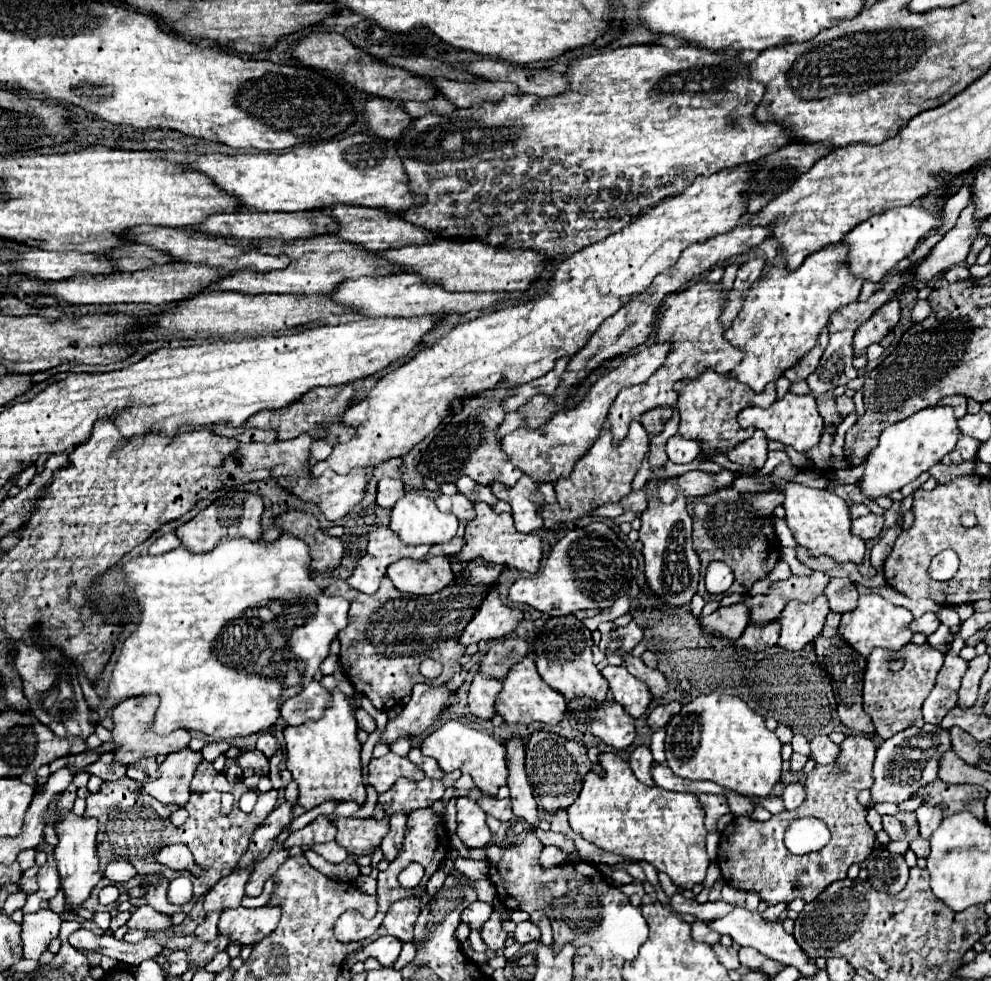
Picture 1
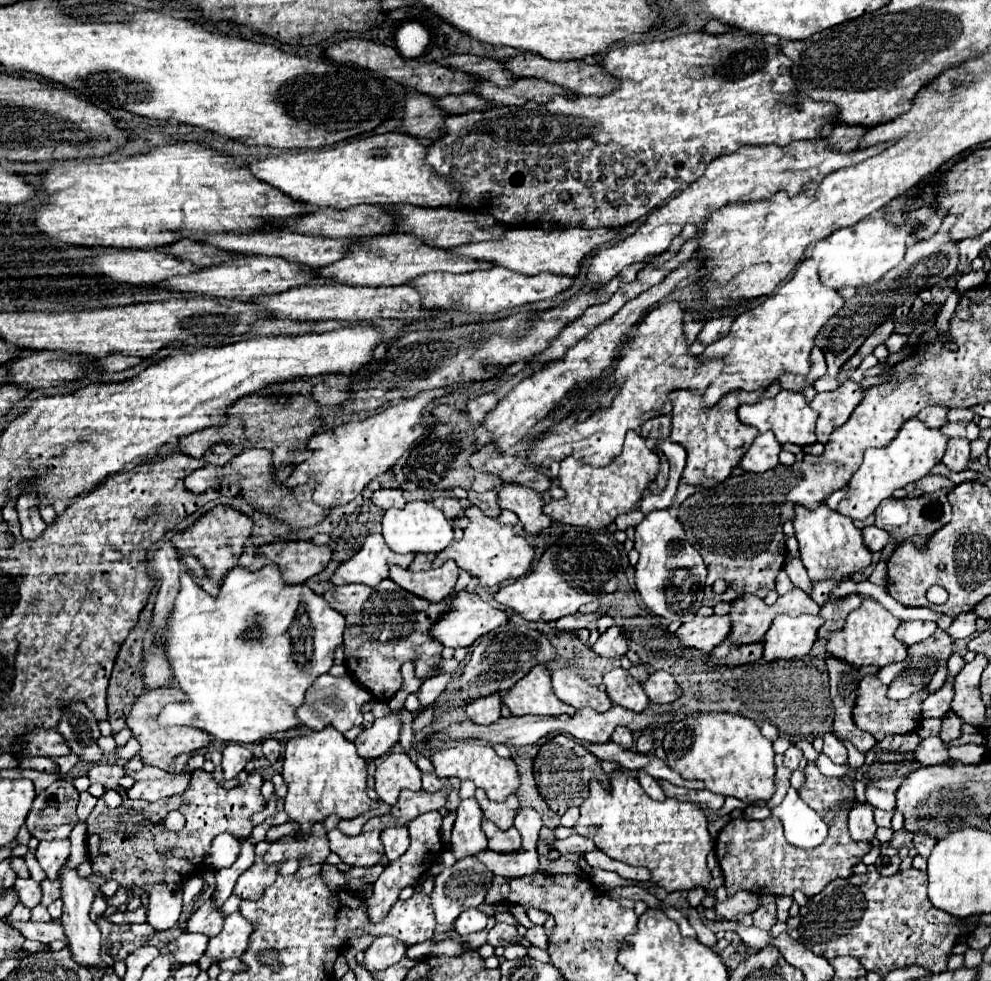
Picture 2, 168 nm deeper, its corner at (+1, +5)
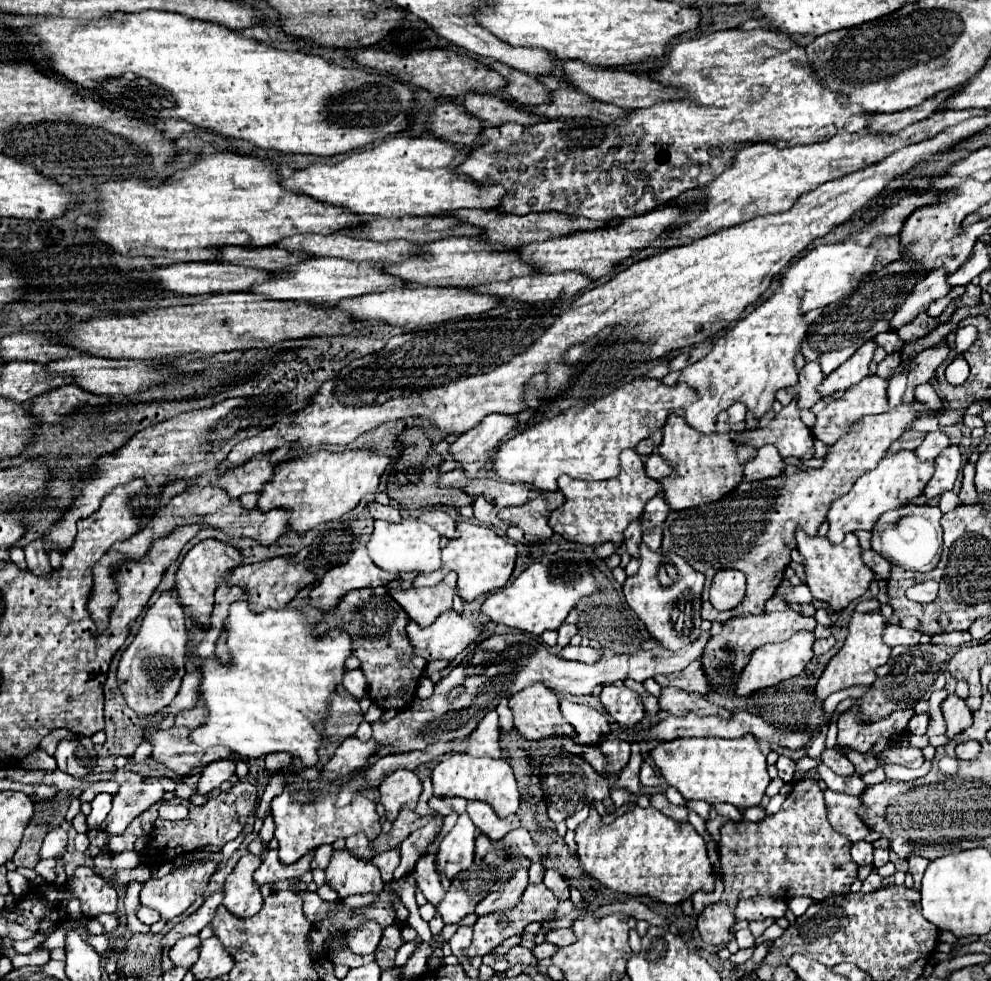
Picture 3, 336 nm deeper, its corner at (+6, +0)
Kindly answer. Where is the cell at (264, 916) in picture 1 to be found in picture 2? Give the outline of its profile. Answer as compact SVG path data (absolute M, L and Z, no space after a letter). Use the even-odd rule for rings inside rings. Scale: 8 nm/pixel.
M231 913L217 937L209 939L205 955L213 961L225 961L231 957L241 957L247 949L247 939L253 933L253 925L241 917L241 913Z

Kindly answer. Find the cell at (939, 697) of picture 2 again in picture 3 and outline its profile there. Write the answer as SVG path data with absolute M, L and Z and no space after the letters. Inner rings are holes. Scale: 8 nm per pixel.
M928 712L914 714L912 720L910 720L910 724L908 724L908 732L912 732L912 734L926 734L928 720L930 720L930 714Z

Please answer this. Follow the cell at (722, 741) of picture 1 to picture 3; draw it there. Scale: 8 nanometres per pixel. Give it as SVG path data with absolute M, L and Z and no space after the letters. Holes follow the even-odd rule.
M750 734L736 740L676 738L670 742L660 742L652 750L652 758L666 782L684 798L704 800L708 804L728 802L740 810L758 806L770 784L766 756L758 750L758 740Z

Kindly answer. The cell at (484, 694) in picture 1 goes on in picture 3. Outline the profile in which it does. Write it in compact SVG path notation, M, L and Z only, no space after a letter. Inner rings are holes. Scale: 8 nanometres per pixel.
M490 710L478 726L472 730L468 736L468 754L474 756L490 756L490 758L500 758L500 746L498 746L498 714L496 710Z

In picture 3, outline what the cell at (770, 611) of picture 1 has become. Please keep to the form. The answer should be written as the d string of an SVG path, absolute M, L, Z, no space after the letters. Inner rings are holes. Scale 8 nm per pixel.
M786 608L782 612L762 612L762 614L742 614L734 616L728 622L724 622L724 628L720 634L712 636L706 644L704 656L702 656L702 666L706 670L706 676L710 682L720 688L720 690L730 690L736 686L740 672L750 660L750 654L768 644L768 642L780 642L790 638L798 630L814 630L816 620L810 616L804 616L800 612L794 612L792 608Z

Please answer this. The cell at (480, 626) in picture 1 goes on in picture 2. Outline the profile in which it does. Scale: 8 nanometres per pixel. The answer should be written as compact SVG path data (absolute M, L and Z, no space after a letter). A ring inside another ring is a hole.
M459 591L451 601L451 609L431 627L431 637L451 649L469 647L475 639L505 623L507 613L493 609L475 593Z

